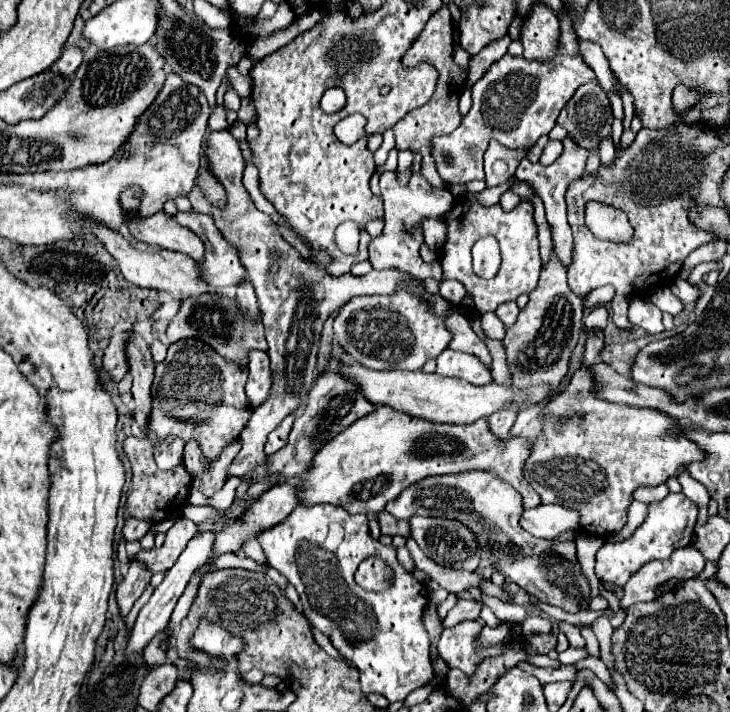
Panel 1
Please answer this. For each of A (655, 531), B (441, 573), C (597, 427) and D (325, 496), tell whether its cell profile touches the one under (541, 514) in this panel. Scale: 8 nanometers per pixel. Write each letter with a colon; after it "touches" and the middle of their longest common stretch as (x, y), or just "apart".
A: apart
B: apart
C: touches (566, 507)
D: touches (533, 506)

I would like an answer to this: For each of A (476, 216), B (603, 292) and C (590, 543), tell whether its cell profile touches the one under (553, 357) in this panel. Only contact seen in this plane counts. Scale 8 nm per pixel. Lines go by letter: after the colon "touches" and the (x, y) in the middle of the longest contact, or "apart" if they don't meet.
A: touches (538, 277)
B: touches (583, 305)
C: apart

